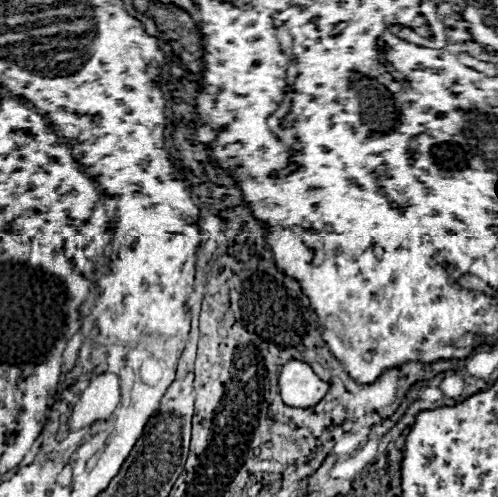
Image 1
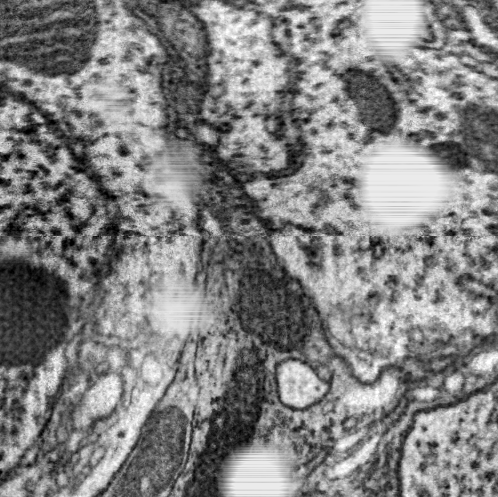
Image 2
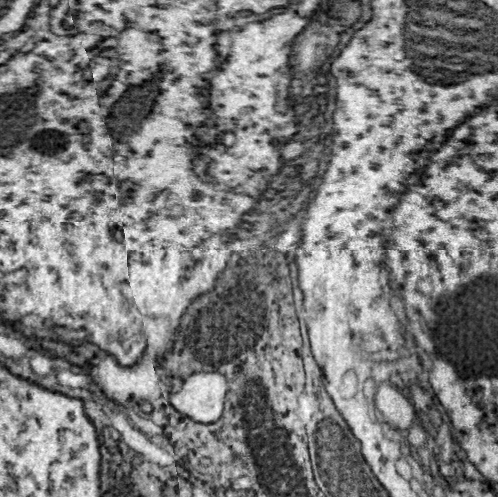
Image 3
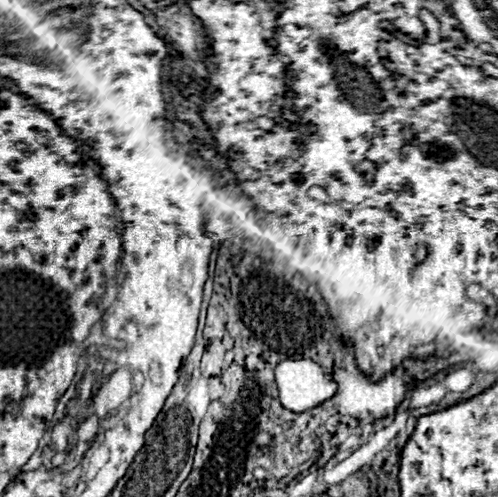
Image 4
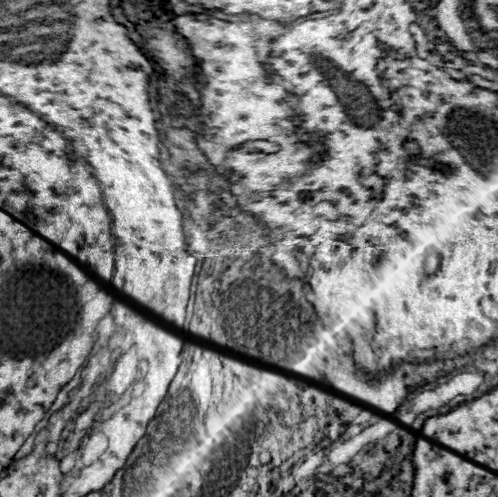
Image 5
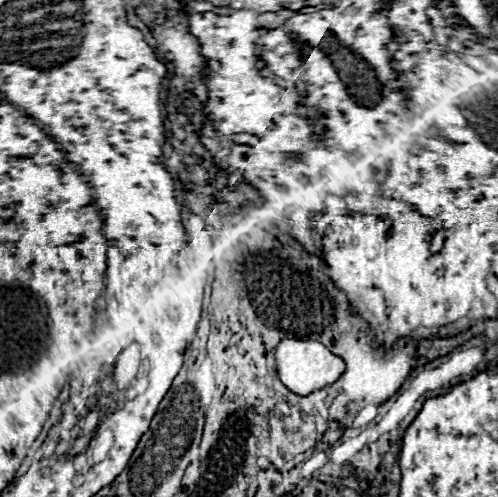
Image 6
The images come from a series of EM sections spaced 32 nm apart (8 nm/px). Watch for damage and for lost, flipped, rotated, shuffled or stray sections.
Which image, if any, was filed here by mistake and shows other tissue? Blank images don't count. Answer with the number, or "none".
none

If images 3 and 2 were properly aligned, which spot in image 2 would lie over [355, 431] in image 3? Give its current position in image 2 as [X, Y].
[144, 417]

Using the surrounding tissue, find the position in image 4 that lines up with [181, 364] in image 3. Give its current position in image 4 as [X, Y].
[323, 354]

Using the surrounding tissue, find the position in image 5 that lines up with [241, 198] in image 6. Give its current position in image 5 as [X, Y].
[232, 222]

